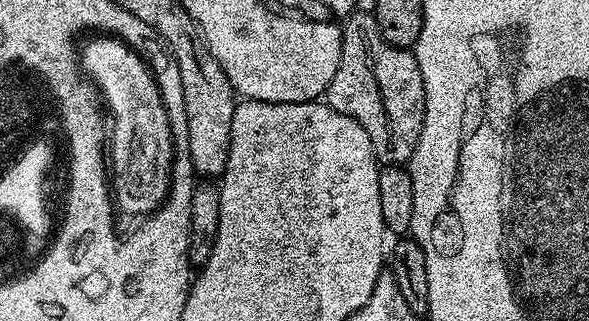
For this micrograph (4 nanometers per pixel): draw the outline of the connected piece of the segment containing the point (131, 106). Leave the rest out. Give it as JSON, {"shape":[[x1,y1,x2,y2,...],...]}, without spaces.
{"shape":[[94,34,86,45,80,48,80,68,92,81,101,99,110,107,110,116,114,119,114,141,108,148,114,151,112,156,112,200,119,213,130,218,145,218,157,210,170,192,170,167,174,165,174,138,170,135,170,123,166,107,154,74,145,60,134,49,119,40,105,34]]}

